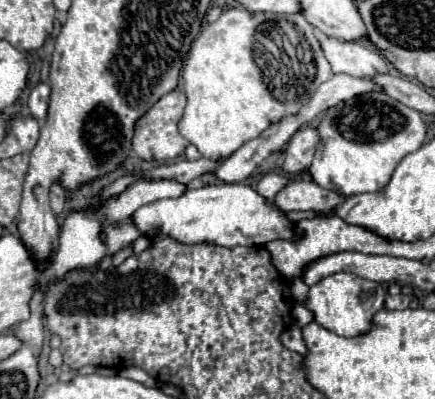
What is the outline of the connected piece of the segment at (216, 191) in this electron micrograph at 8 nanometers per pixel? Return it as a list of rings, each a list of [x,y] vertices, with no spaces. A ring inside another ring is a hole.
[[[214,184],[186,190],[178,198],[158,200],[140,206],[132,214],[134,226],[146,238],[168,236],[182,244],[214,244],[214,246],[264,246],[278,238],[296,238],[292,224],[276,204],[266,202],[248,184]]]

